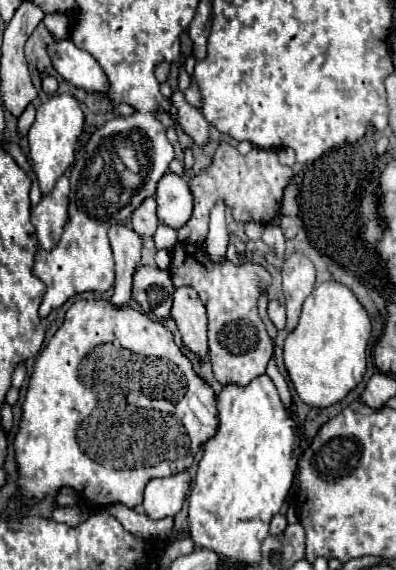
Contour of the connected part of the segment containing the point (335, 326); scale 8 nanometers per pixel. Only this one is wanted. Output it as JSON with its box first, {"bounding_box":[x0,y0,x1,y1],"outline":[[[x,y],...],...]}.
{"bounding_box":[283,281,371,407],"outline":[[[339,281],[319,283],[305,299],[299,325],[283,345],[285,367],[301,401],[311,407],[329,407],[357,387],[367,371],[369,339],[371,319],[355,293]]]}

